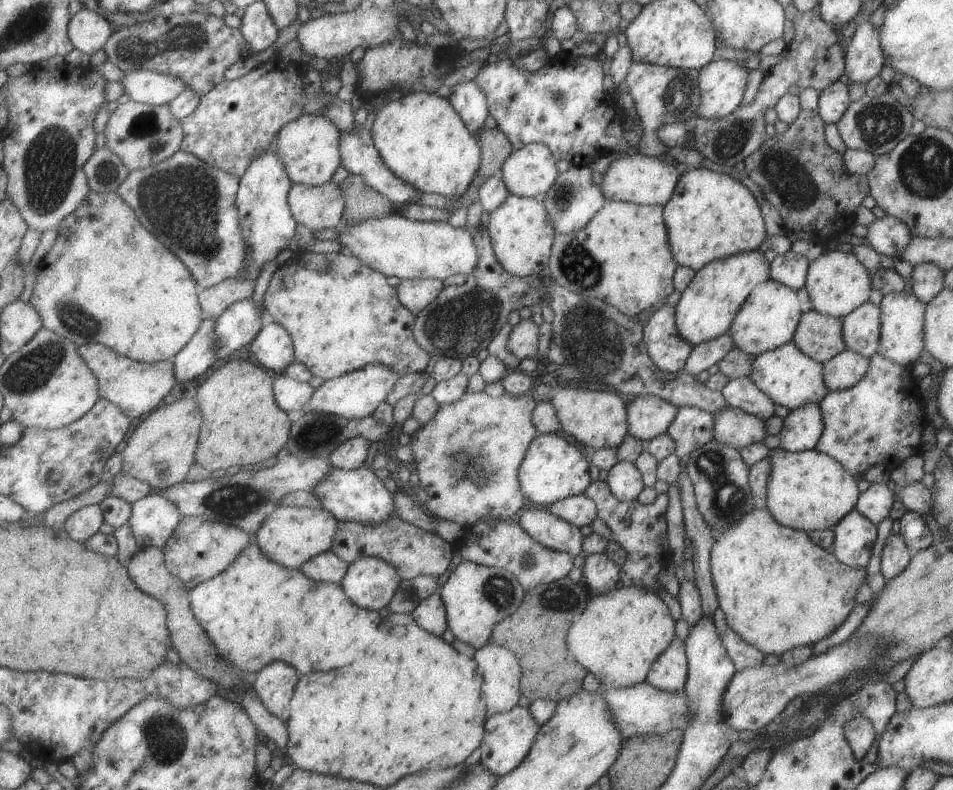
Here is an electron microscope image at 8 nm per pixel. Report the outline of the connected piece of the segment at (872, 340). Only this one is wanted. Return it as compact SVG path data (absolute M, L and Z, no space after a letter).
M868 301L842 318L845 349L868 359L877 353L880 337L880 308Z

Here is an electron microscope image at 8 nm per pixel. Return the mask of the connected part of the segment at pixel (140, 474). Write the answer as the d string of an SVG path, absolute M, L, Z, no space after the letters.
M195 398L179 400L169 405L162 405L150 415L146 416L137 426L135 432L127 441L127 447L123 451L121 475L129 475L142 481L147 481L153 490L162 490L183 482L188 477L191 467L198 462L198 450L200 445L200 432L204 423L201 408Z

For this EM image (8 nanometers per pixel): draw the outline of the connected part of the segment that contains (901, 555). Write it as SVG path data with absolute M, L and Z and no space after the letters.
M889 533L880 555L880 572L885 581L897 576L910 561L909 551L900 533Z

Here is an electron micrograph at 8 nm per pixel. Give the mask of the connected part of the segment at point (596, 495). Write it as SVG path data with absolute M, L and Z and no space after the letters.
M599 479L587 485L585 490L595 506L598 506L599 520L612 532L613 541L617 541L626 552L626 559L622 562L619 573L619 585L623 587L641 587L655 592L665 603L669 615L674 621L681 616L680 606L676 598L665 591L657 582L657 573L663 566L663 558L667 554L667 536L665 534L665 508L667 508L667 495L658 494L650 505L644 505L636 500L618 501L609 490L608 484Z

